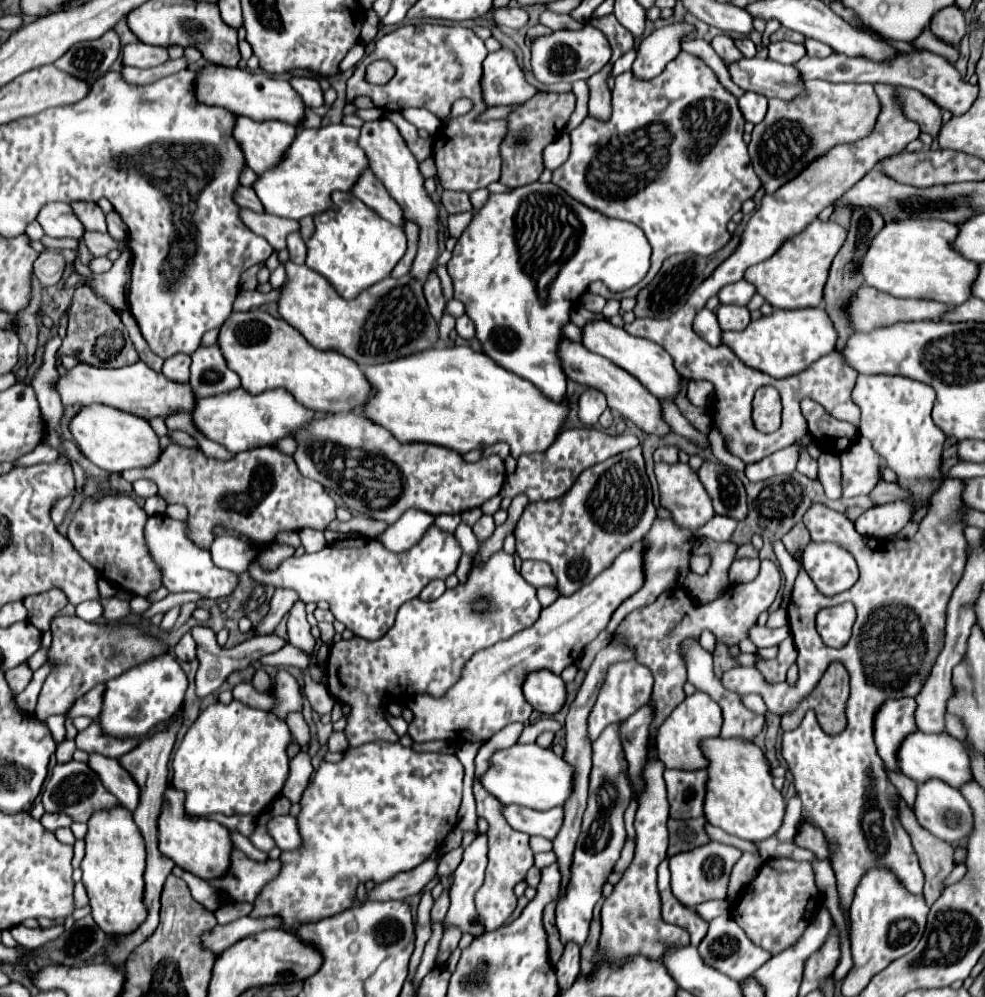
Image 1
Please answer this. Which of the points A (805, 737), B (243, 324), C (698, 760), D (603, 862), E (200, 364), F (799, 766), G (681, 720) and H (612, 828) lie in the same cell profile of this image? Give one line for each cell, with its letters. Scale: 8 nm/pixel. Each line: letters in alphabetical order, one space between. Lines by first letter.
A F
B
C G
D H
E

